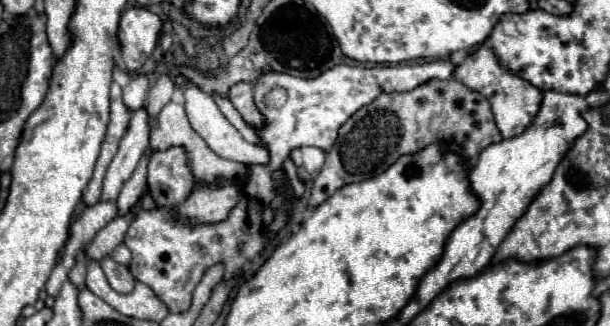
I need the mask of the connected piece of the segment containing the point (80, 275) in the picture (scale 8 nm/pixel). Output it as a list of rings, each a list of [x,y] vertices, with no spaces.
[[[78,259],[68,277],[70,277],[72,283],[76,283],[76,285],[82,287],[84,285],[84,277],[86,277],[86,261],[84,259]]]

